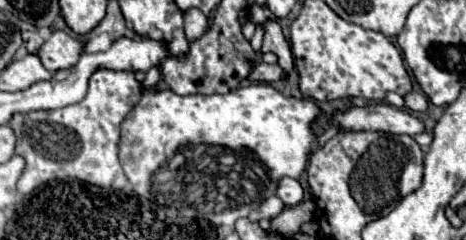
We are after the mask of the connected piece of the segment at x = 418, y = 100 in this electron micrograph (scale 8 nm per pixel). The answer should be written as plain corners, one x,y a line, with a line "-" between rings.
411,91
409,95
405,95
405,105
407,105
407,109
417,111
417,113
427,111
427,99
425,99
425,95
419,93
419,91

